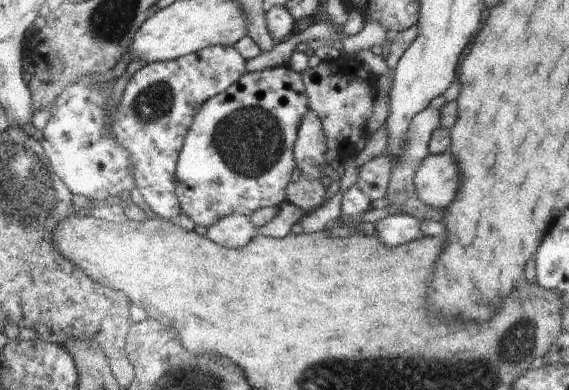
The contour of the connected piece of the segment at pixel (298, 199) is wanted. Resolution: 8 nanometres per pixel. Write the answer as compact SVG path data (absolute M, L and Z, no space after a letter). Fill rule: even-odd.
M300 176L286 187L286 200L310 214L328 200L328 195L319 179L306 179Z

